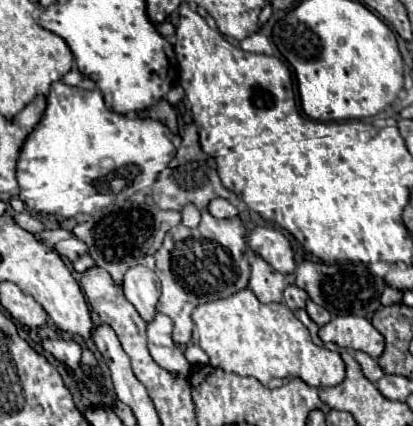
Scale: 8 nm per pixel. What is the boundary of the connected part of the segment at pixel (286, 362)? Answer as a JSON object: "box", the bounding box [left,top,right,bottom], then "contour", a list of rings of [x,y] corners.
{"box":[193,289,343,389],"contour":[[[251,289],[237,291],[225,299],[203,303],[193,311],[199,347],[209,355],[209,363],[227,373],[255,377],[269,389],[291,379],[303,379],[311,387],[329,387],[343,381],[343,359],[339,353],[317,347],[307,327],[283,303],[261,303]]]}

